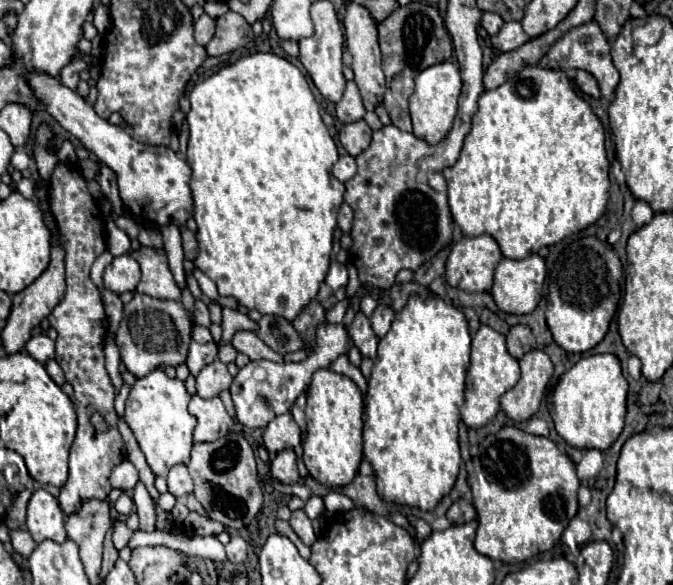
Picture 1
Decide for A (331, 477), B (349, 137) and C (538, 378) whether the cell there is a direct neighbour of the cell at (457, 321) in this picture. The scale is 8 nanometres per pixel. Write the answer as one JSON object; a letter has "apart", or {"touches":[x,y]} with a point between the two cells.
{"A":{"touches":[362,427]},"B":"apart","C":"apart"}

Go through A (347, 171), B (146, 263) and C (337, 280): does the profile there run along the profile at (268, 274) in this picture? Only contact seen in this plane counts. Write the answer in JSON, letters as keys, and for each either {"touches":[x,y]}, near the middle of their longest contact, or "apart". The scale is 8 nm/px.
{"A":{"touches":[333,174]},"B":"apart","C":{"touches":[327,270]}}

